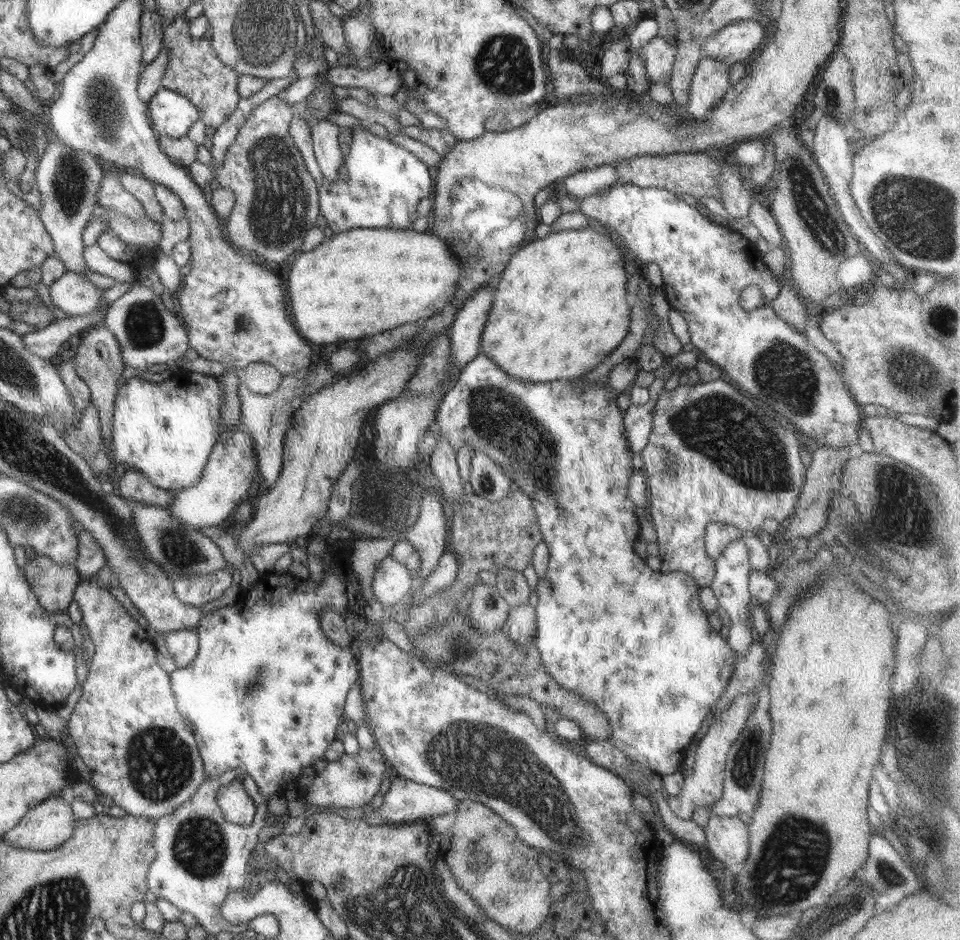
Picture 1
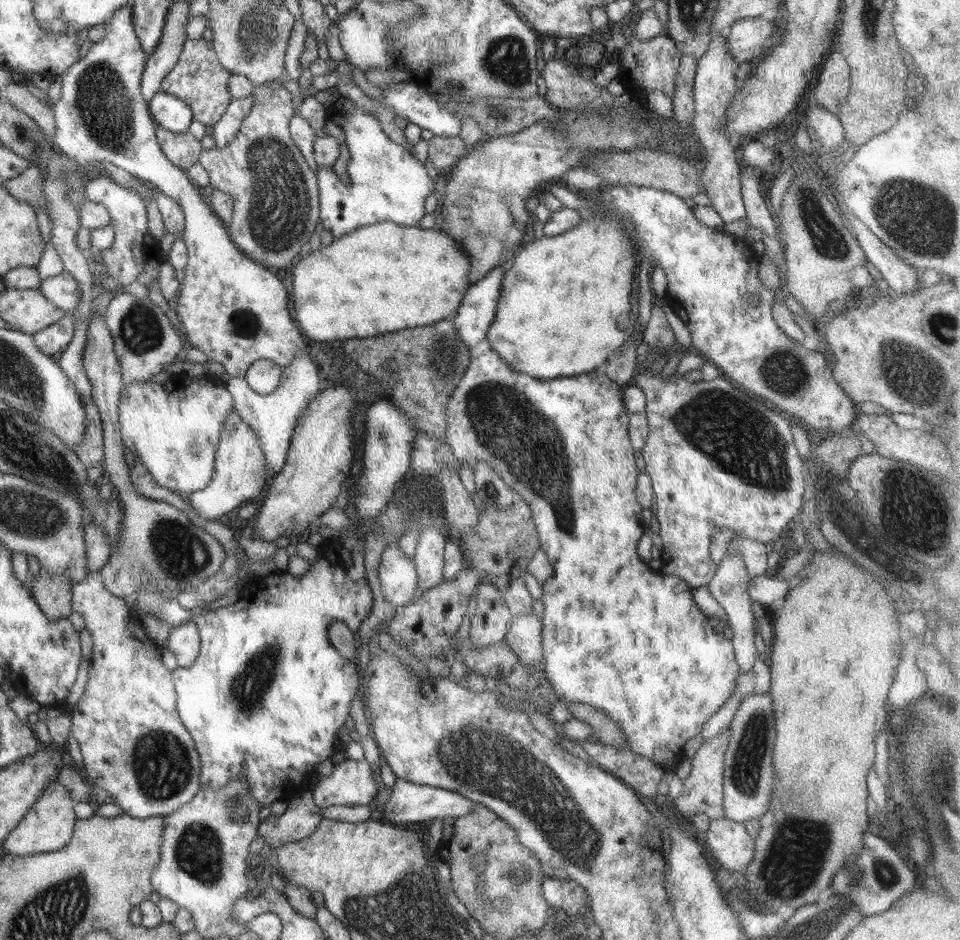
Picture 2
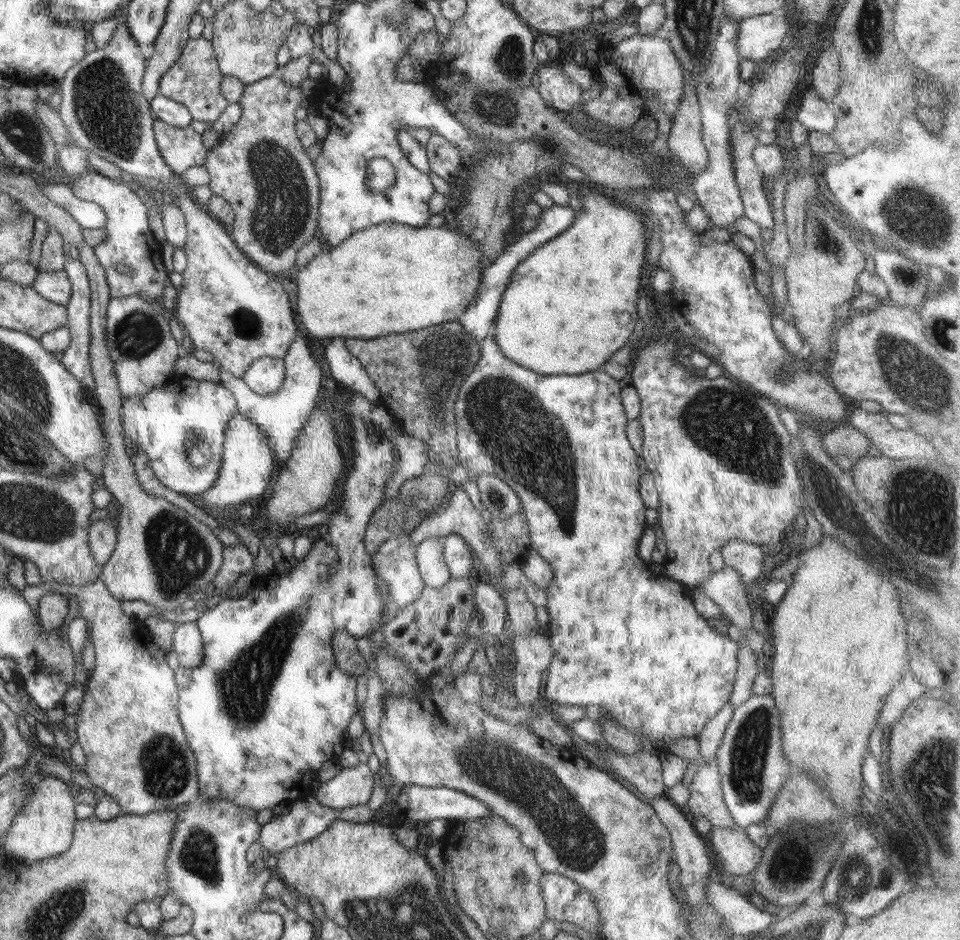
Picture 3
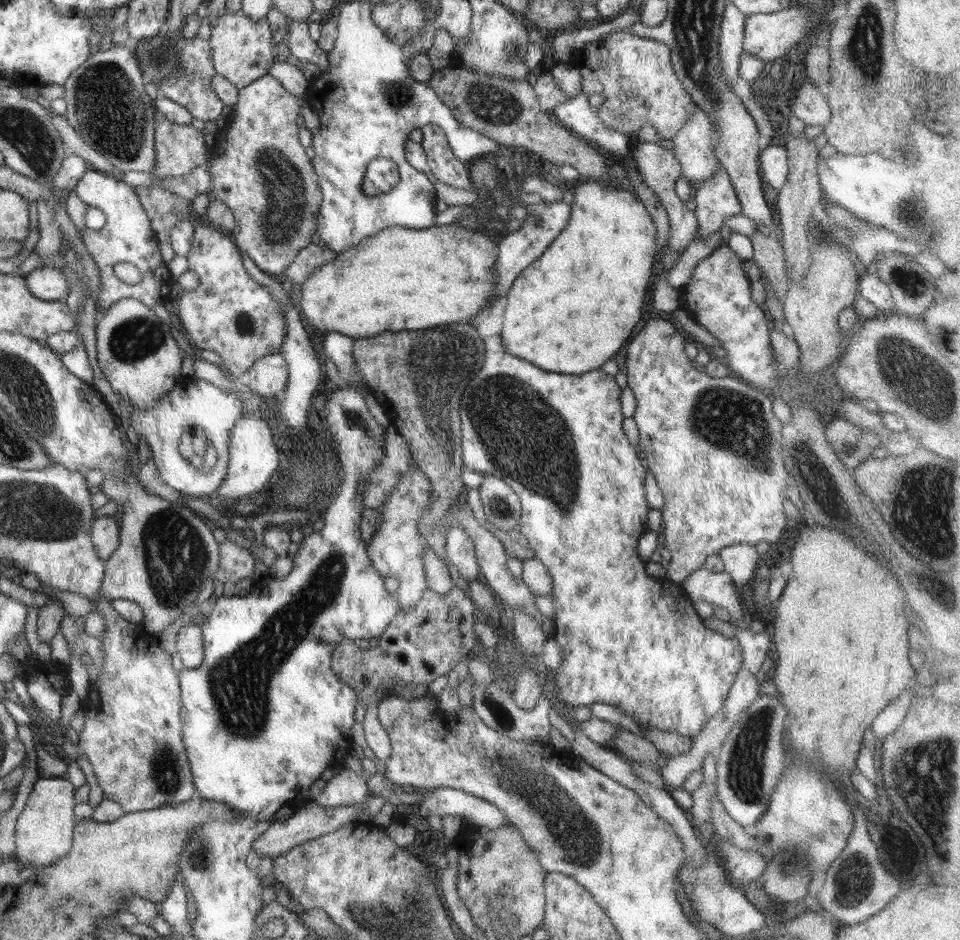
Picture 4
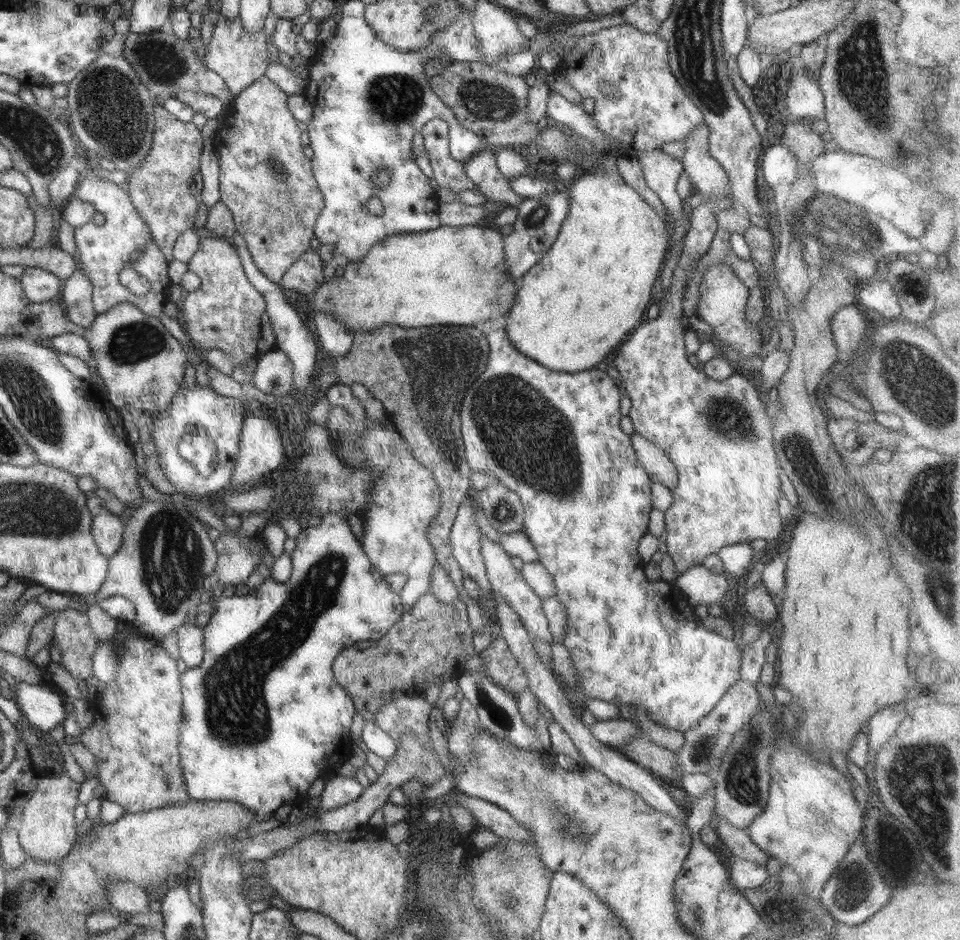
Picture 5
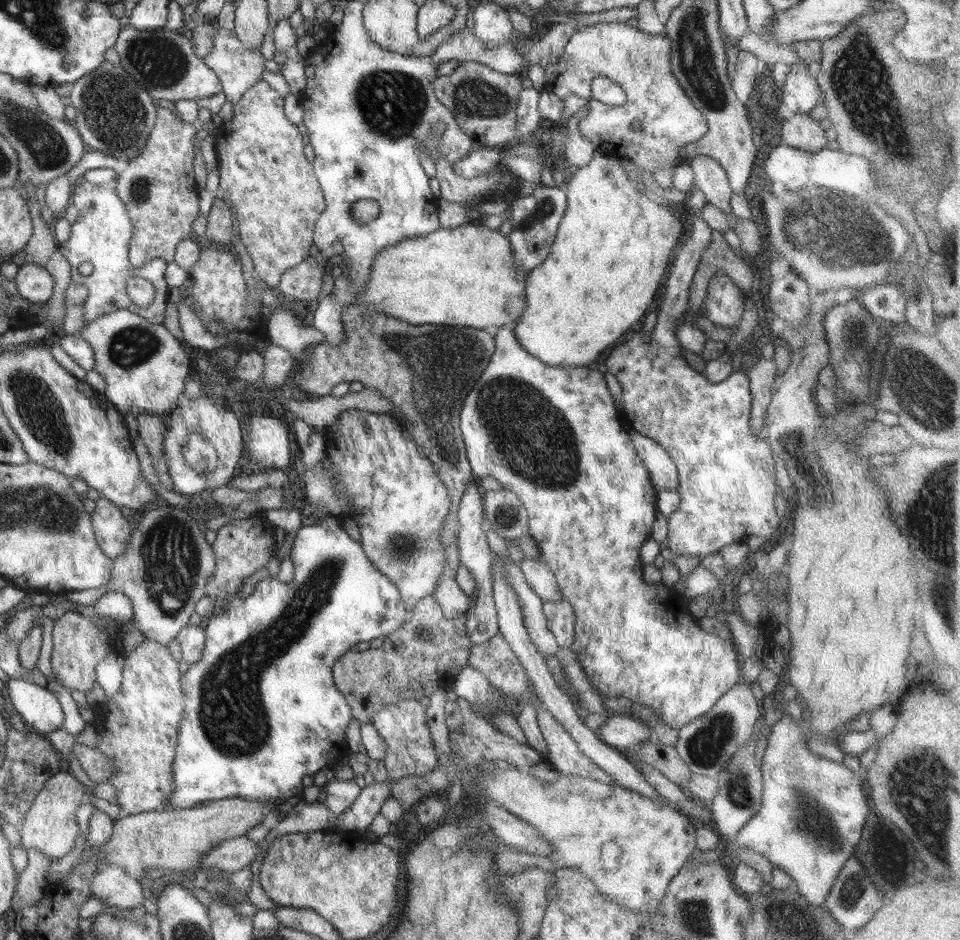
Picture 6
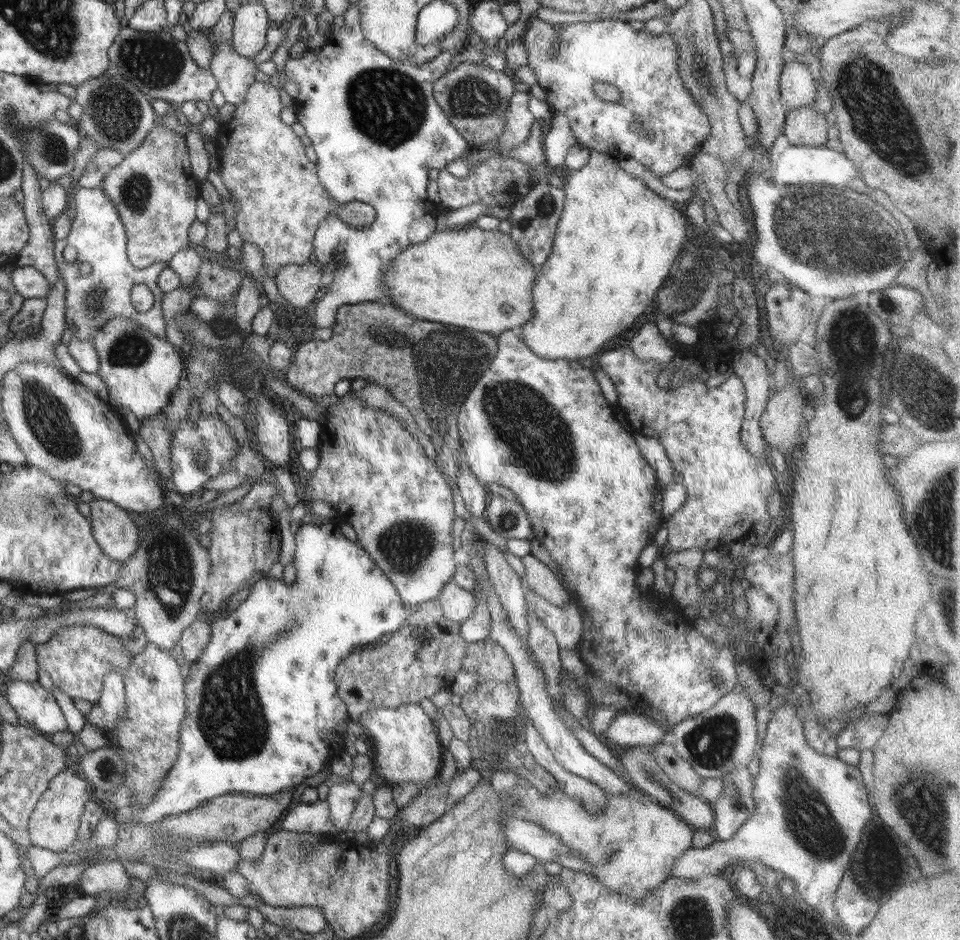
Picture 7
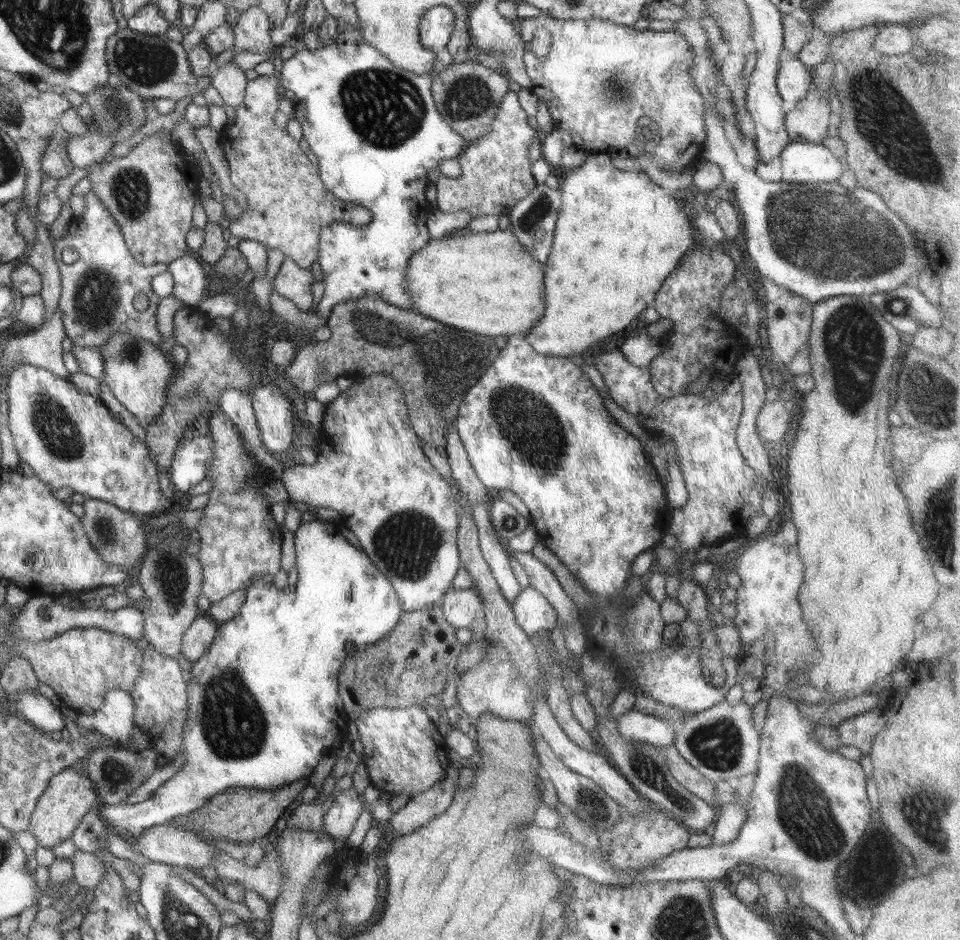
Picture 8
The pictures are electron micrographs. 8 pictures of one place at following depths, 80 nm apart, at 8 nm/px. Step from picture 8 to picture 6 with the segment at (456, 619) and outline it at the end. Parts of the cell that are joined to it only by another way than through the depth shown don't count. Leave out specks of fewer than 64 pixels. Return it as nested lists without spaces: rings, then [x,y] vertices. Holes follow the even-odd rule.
[[[444,574],[438,581],[433,597],[440,603],[446,618],[456,618],[461,612],[467,612],[473,603],[456,582],[455,577]]]

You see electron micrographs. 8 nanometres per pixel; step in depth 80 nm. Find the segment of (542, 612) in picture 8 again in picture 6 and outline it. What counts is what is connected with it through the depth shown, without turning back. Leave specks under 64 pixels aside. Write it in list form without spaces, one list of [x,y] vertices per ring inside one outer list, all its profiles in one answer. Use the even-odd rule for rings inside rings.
[[[567,600],[544,601],[543,613],[547,616],[549,629],[554,633],[559,648],[571,648],[575,635],[575,612]]]

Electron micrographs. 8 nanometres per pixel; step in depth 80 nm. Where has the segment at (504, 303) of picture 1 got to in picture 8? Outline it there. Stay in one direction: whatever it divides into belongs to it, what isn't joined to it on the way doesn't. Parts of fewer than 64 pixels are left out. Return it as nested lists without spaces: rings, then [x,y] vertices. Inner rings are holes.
[[[593,152],[588,161],[578,168],[563,172],[560,177],[559,191],[562,195],[561,207],[555,222],[553,244],[548,260],[544,262],[544,290],[546,290],[546,312],[538,326],[527,334],[527,341],[538,354],[544,356],[568,357],[580,355],[586,349],[620,330],[626,329],[631,322],[640,316],[641,312],[653,306],[656,295],[662,284],[670,277],[677,266],[682,262],[685,254],[694,247],[692,239],[692,224],[687,203],[672,197],[672,193],[658,186],[644,171],[623,170],[614,167],[610,162],[611,155]]]

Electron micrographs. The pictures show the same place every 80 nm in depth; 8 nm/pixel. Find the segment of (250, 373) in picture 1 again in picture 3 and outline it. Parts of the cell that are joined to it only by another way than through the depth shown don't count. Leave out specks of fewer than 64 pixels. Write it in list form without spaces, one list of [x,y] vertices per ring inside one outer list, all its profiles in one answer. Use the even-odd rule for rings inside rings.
[[[260,357],[244,373],[244,383],[256,396],[276,395],[284,383],[285,362],[276,357]]]

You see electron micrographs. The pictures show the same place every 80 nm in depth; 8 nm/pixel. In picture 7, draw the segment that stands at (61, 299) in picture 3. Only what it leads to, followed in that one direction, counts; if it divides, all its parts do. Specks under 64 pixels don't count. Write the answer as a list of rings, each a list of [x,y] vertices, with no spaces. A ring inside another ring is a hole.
[[[14,266],[11,282],[16,291],[26,298],[47,298],[51,284],[43,272],[32,266]]]

